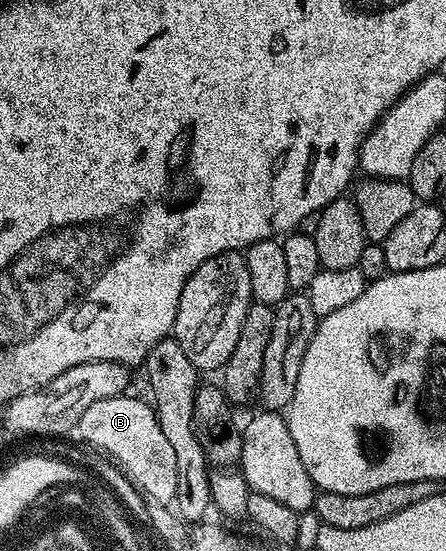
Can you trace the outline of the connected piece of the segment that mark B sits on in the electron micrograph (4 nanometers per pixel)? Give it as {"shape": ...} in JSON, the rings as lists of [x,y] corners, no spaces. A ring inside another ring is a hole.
{"shape":[[[131,394],[116,398],[100,398],[79,414],[79,424],[86,437],[103,444],[102,450],[128,479],[142,483],[153,501],[174,501],[176,498],[176,453],[160,430],[153,407]]]}

